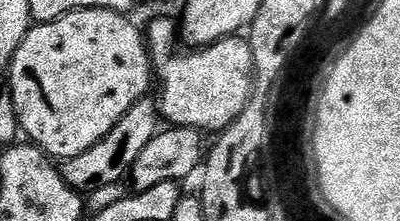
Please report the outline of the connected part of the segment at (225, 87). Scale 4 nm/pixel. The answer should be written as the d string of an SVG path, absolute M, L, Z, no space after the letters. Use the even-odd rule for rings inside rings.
M157 20L150 26L149 32L147 28L147 47L151 63L159 84L161 80L160 115L164 119L166 116L170 125L179 128L195 128L202 134L224 132L243 113L253 92L252 48L248 39L240 35L228 36L226 40L208 44L203 49L186 51L186 56L173 56L177 52L177 44L179 45L179 28L174 21L172 24L169 20Z

